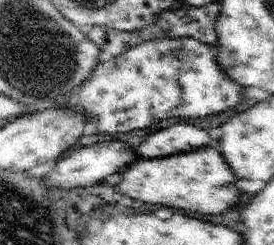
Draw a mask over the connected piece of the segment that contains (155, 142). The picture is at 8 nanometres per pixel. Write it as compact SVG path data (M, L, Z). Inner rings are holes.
M187 122L175 123L148 135L145 142L133 149L143 159L164 159L202 149L212 144L212 138L205 130Z

